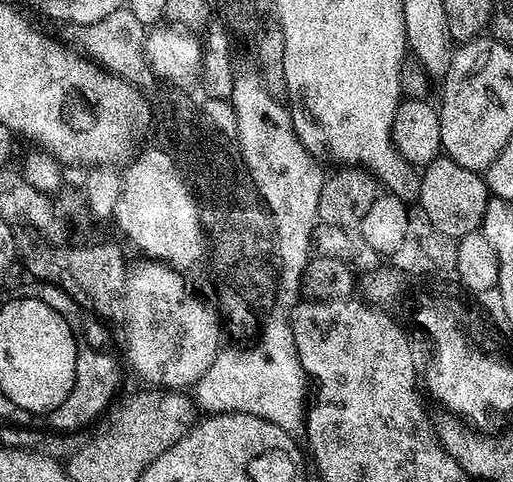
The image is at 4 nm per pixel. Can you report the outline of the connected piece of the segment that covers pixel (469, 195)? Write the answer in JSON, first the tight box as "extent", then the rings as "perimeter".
{"extent":[417,156,492,239],"perimeter":[[[439,156],[429,162],[421,171],[422,183],[419,188],[417,205],[422,205],[430,230],[444,232],[444,236],[459,239],[475,233],[484,220],[484,208],[492,197],[486,179],[477,170],[469,170],[456,160]]]}

